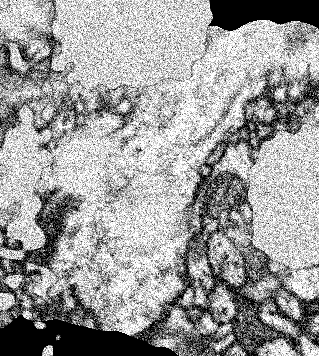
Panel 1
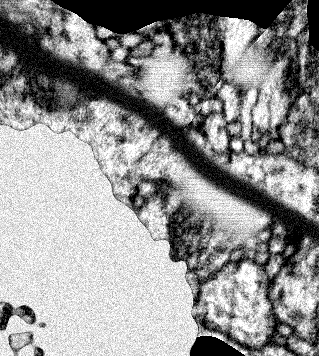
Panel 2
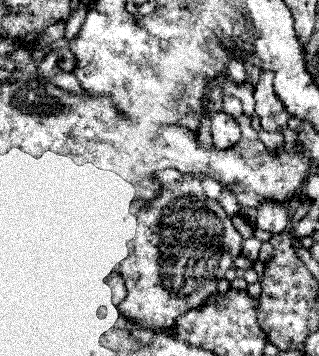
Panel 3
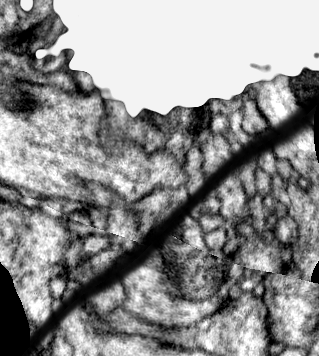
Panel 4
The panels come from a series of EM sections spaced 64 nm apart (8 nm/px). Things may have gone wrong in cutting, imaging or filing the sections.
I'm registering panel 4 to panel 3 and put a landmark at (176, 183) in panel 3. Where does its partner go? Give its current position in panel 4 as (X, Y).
(162, 207)

